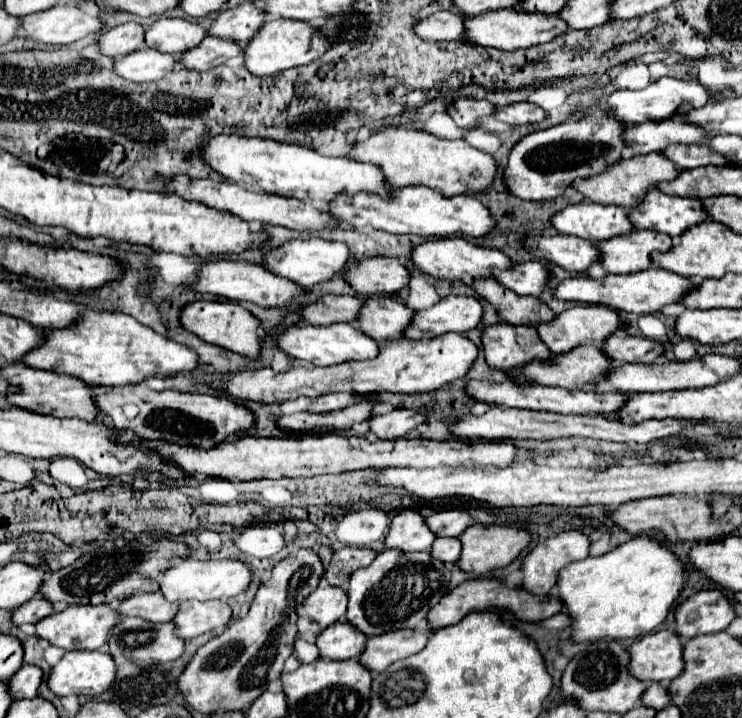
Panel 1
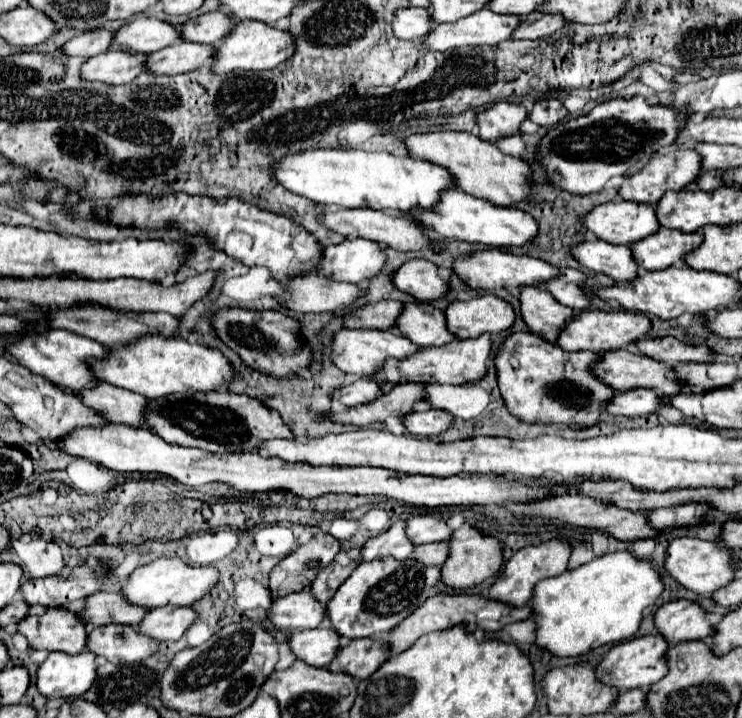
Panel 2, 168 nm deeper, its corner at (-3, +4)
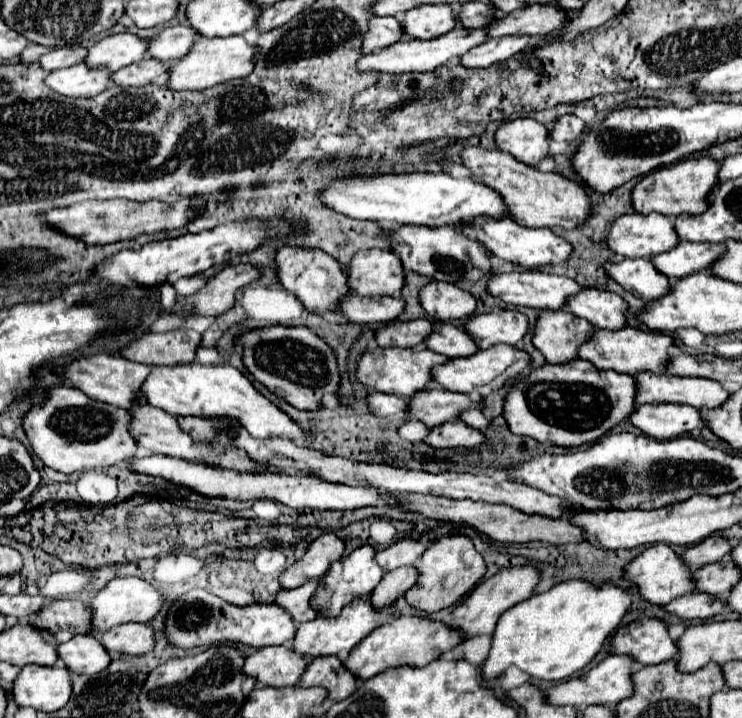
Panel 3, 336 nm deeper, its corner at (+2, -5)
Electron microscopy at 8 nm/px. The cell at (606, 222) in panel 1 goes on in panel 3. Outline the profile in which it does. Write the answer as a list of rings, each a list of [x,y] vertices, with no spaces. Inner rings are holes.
[[[624,214],[610,226],[610,238],[606,244],[614,254],[624,258],[652,258],[678,244],[672,218],[662,214]]]

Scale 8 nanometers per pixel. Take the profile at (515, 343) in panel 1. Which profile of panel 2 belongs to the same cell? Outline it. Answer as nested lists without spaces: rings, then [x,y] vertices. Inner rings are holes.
[[[533,333],[511,335],[495,359],[497,379],[505,407],[513,417],[535,425],[561,425],[587,429],[603,419],[605,405],[613,399],[613,387],[593,373],[599,353],[569,353]]]

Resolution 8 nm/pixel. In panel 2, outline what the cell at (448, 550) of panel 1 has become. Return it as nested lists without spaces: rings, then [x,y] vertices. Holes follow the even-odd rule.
[[[437,543],[437,545],[419,545],[413,551],[413,559],[421,565],[441,565],[447,559],[447,543]]]

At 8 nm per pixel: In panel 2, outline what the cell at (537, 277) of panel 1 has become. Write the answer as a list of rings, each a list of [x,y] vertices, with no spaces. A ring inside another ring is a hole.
[[[561,269],[561,275],[551,281],[551,285],[547,285],[547,291],[563,305],[581,311],[581,309],[589,309],[591,301],[585,293],[585,273],[577,271],[577,269]]]

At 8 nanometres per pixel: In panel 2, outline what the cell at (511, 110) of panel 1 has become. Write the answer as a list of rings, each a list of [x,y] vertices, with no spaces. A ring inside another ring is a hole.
[[[543,97],[541,101],[537,101],[529,113],[529,119],[537,125],[543,127],[551,127],[561,123],[565,117],[569,115],[569,111],[563,107],[563,103],[555,97]]]

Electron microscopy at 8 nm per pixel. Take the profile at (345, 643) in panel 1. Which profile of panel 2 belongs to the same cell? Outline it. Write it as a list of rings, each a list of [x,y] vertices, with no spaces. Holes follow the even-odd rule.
[[[331,627],[307,629],[289,635],[287,647],[295,659],[313,667],[327,667],[327,661],[331,661],[339,647],[339,635]]]

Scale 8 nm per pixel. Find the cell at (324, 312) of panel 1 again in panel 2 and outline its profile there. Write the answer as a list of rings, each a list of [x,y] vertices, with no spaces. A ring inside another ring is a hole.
[[[379,301],[375,305],[365,305],[355,313],[345,315],[345,327],[349,329],[393,329],[397,317],[403,311],[399,301]]]

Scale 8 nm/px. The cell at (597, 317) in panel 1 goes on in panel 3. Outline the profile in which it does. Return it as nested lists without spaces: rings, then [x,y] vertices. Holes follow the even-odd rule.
[[[622,328],[622,330],[596,330],[588,342],[578,350],[578,358],[592,362],[600,370],[616,370],[626,374],[638,374],[642,370],[662,372],[660,368],[668,362],[668,348],[674,344],[670,334],[640,330],[640,328]]]

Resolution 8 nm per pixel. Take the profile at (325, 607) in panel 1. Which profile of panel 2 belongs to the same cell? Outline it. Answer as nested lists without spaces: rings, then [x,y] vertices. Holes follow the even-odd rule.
[[[299,591],[277,597],[271,603],[267,617],[277,629],[315,629],[323,621],[323,605],[311,601],[311,593]]]

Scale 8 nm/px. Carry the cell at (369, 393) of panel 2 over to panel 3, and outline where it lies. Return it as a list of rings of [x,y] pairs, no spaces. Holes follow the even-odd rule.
[[[370,390],[366,396],[366,406],[368,412],[380,418],[388,418],[394,414],[400,414],[406,410],[406,400],[404,398],[396,398],[392,394],[382,394],[376,390]]]

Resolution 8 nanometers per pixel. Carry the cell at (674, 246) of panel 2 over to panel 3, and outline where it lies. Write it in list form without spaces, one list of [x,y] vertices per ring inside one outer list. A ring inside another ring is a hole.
[[[678,242],[674,250],[666,254],[658,254],[658,258],[650,258],[654,268],[660,274],[666,274],[670,280],[684,278],[696,270],[708,268],[716,258],[724,254],[724,244],[710,242]]]

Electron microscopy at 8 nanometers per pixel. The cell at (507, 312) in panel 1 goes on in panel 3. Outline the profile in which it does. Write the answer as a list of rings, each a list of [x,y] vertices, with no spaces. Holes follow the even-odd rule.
[[[540,310],[532,344],[544,354],[546,362],[562,364],[576,358],[578,346],[594,334],[594,326],[588,320],[576,318],[568,310]]]

